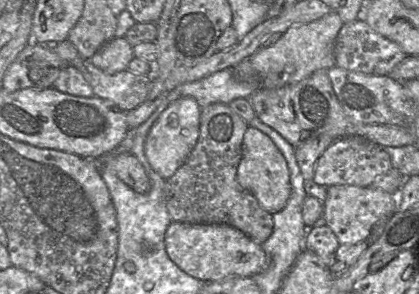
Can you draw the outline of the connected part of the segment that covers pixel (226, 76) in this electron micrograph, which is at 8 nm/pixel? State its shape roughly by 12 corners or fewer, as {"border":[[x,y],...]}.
{"border":[[232,68],[182,84],[163,100],[169,103],[149,123],[177,99],[192,97],[202,109],[248,99],[258,80],[236,80]]}

